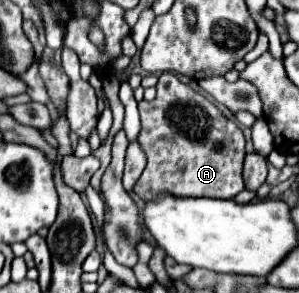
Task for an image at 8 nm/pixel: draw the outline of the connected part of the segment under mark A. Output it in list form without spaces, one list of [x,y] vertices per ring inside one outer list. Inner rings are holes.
[[[162,73],[156,85],[158,95],[154,101],[140,101],[140,115],[142,115],[142,131],[138,135],[138,143],[146,153],[148,165],[140,175],[134,193],[144,199],[156,199],[162,193],[170,193],[174,197],[218,197],[218,199],[232,199],[236,193],[244,189],[242,179],[242,161],[244,161],[244,133],[238,125],[226,119],[214,103],[210,103],[204,95],[196,93],[190,85],[184,85],[176,75]]]

